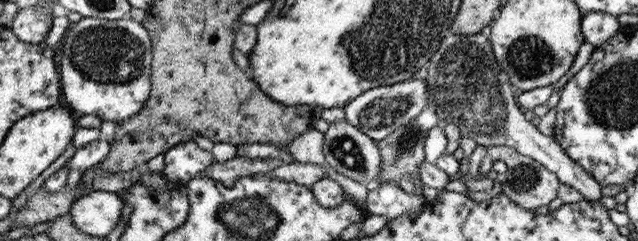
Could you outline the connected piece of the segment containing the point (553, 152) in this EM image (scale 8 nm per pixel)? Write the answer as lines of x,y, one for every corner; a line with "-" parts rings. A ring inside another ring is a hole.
488,32
475,35
447,33
439,49
423,66
428,74
425,78
432,108
440,119
460,127
462,137
469,137
485,147
509,146
542,163
557,176
560,183
574,187
585,200
599,201
602,185
575,163
552,137
539,132
537,126
528,121
524,110
517,102
518,93
513,93
508,75
495,60

